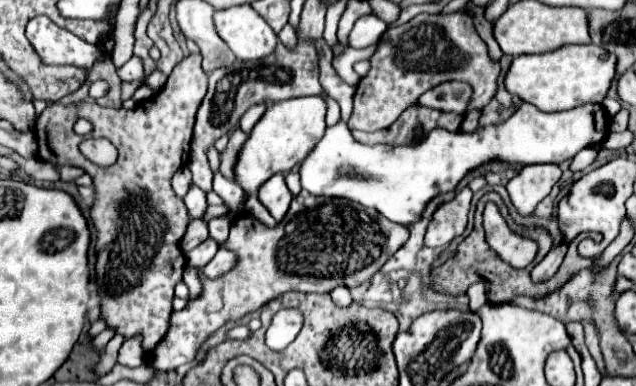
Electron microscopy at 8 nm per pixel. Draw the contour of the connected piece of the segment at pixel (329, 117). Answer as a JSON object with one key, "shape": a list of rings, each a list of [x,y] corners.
{"shape":[[[325,95],[325,101],[327,101],[327,115],[325,115],[325,121],[327,121],[327,125],[331,125],[331,123],[337,123],[337,119],[341,119],[337,101],[335,101],[335,99],[331,99],[329,95]]]}

